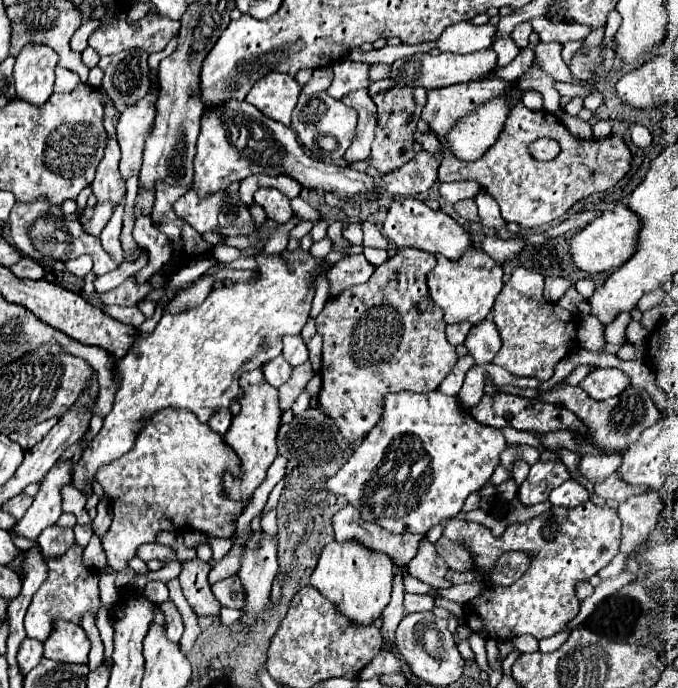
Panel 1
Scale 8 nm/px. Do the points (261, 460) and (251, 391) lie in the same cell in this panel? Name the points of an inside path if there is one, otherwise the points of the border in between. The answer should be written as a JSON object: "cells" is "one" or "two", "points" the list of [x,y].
{"cells":"one","points":[[271,450]]}

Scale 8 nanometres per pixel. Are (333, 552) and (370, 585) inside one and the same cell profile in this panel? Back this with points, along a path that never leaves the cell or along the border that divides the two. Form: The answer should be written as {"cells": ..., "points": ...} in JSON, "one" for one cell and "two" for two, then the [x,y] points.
{"cells":"one","points":[[364,585]]}

